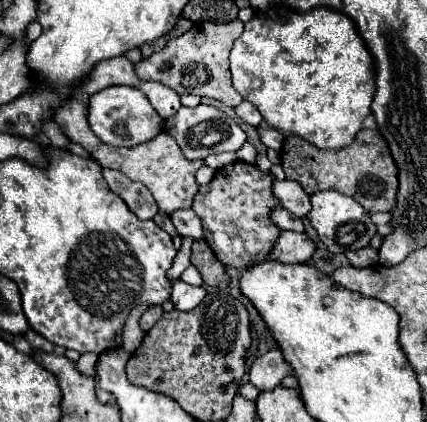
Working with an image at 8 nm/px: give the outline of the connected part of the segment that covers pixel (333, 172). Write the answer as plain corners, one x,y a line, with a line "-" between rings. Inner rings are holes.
362,129
352,145
342,147
338,151
318,149
302,137
288,135
280,151
280,159
286,177
298,181
308,195
334,189
356,199
370,215
378,211
390,211
396,207
398,169
392,161
392,155
388,153
388,143
384,141
378,129

